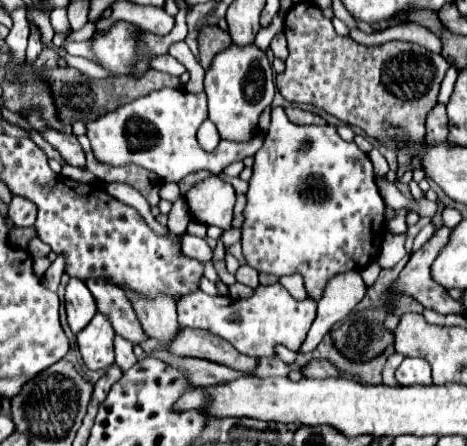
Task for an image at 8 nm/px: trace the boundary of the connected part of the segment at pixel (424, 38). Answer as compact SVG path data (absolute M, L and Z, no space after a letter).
M398 24L398 26L392 26L388 30L382 30L382 32L376 32L376 34L366 34L362 32L360 28L354 28L350 30L350 36L364 44L364 46L378 46L382 42L388 42L388 40L408 40L408 42L416 42L416 44L422 44L424 48L432 50L432 52L440 52L442 50L442 44L440 40L430 32L426 30L424 26L420 24Z

